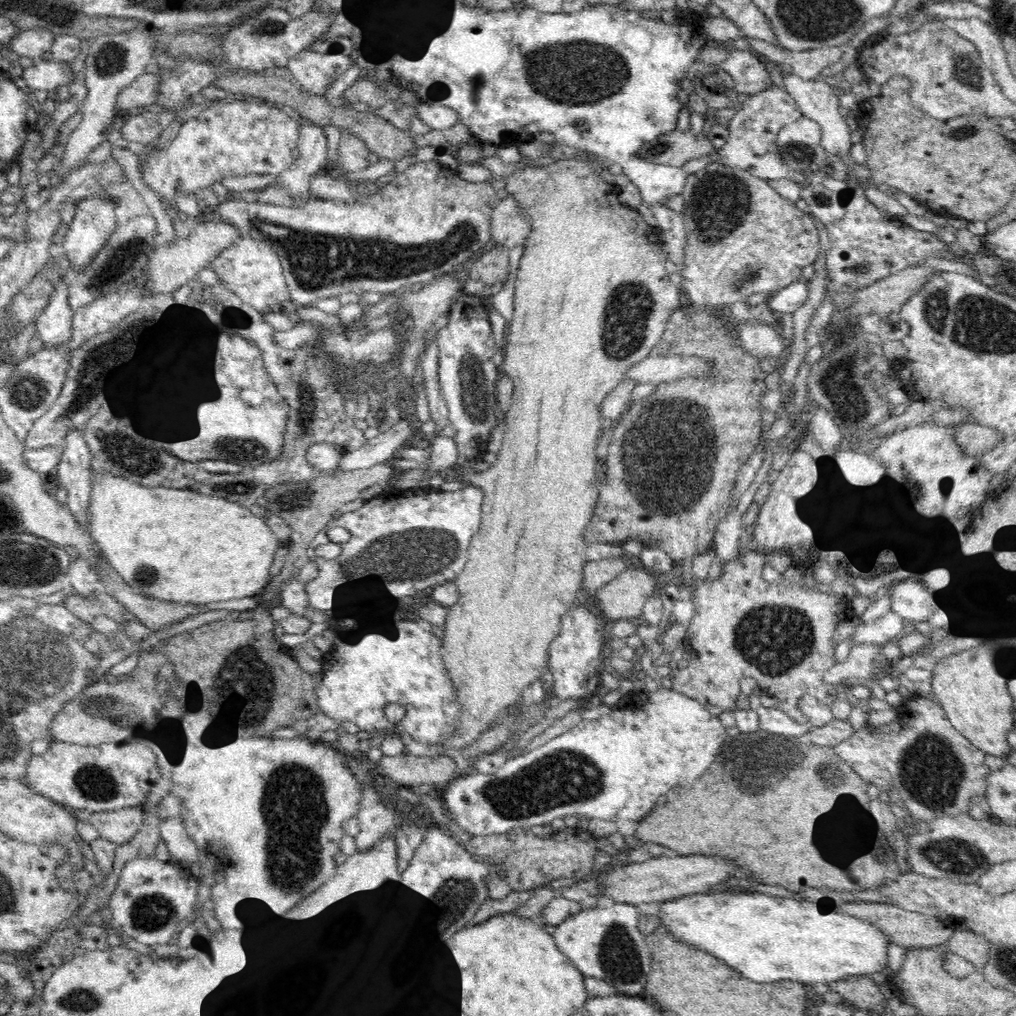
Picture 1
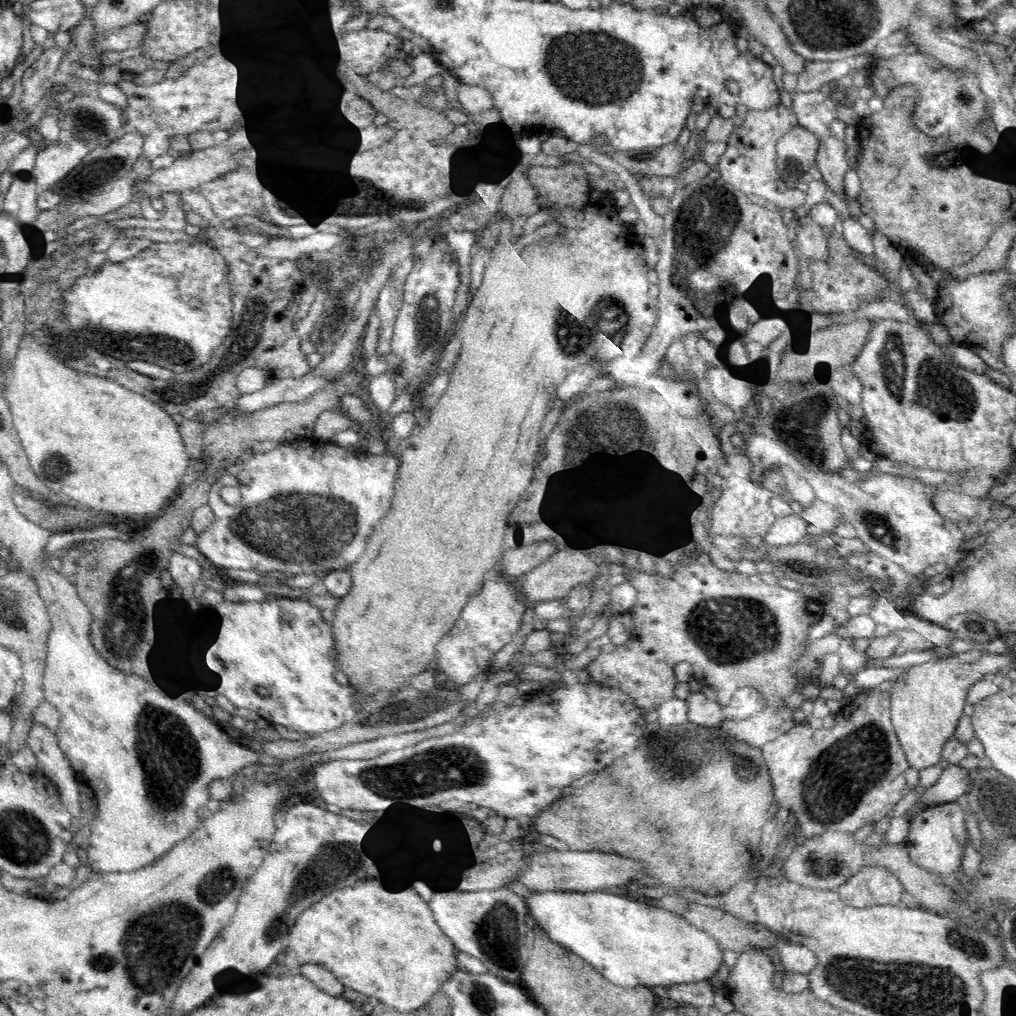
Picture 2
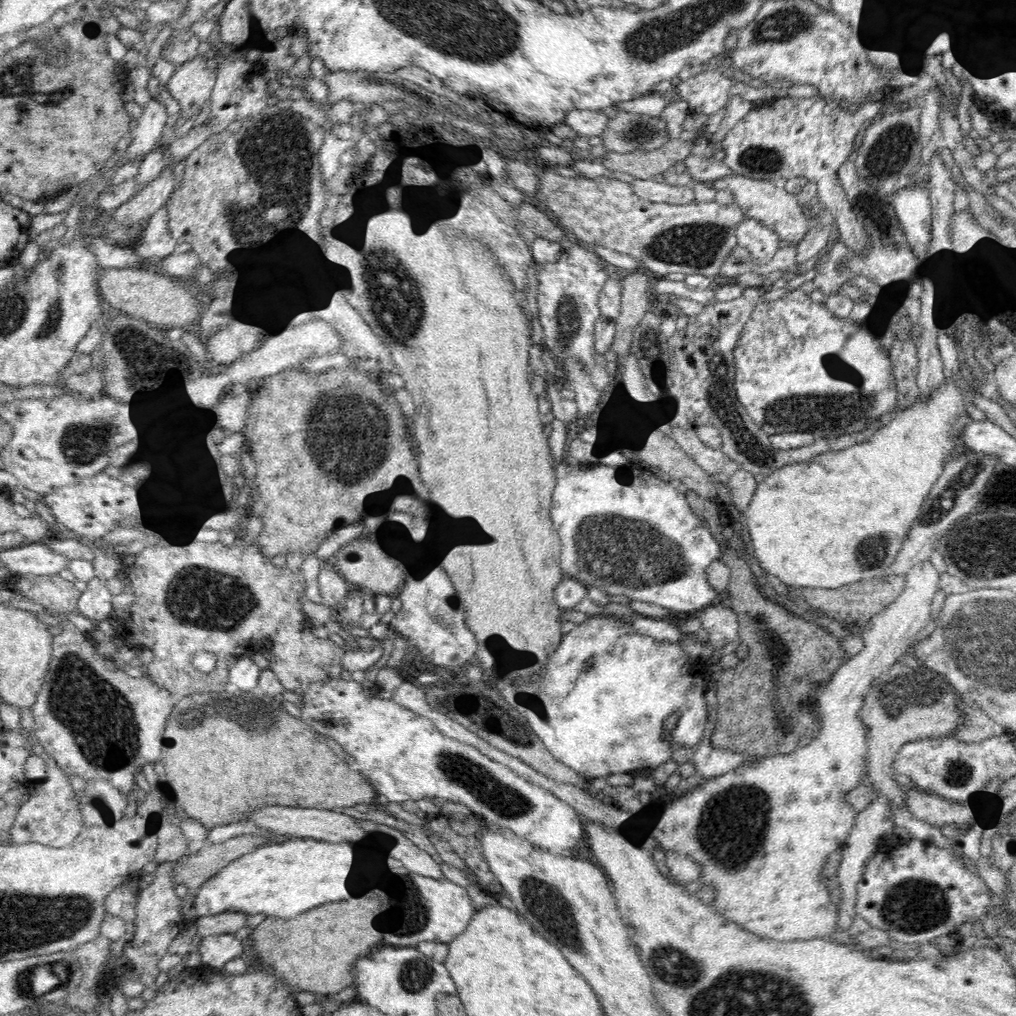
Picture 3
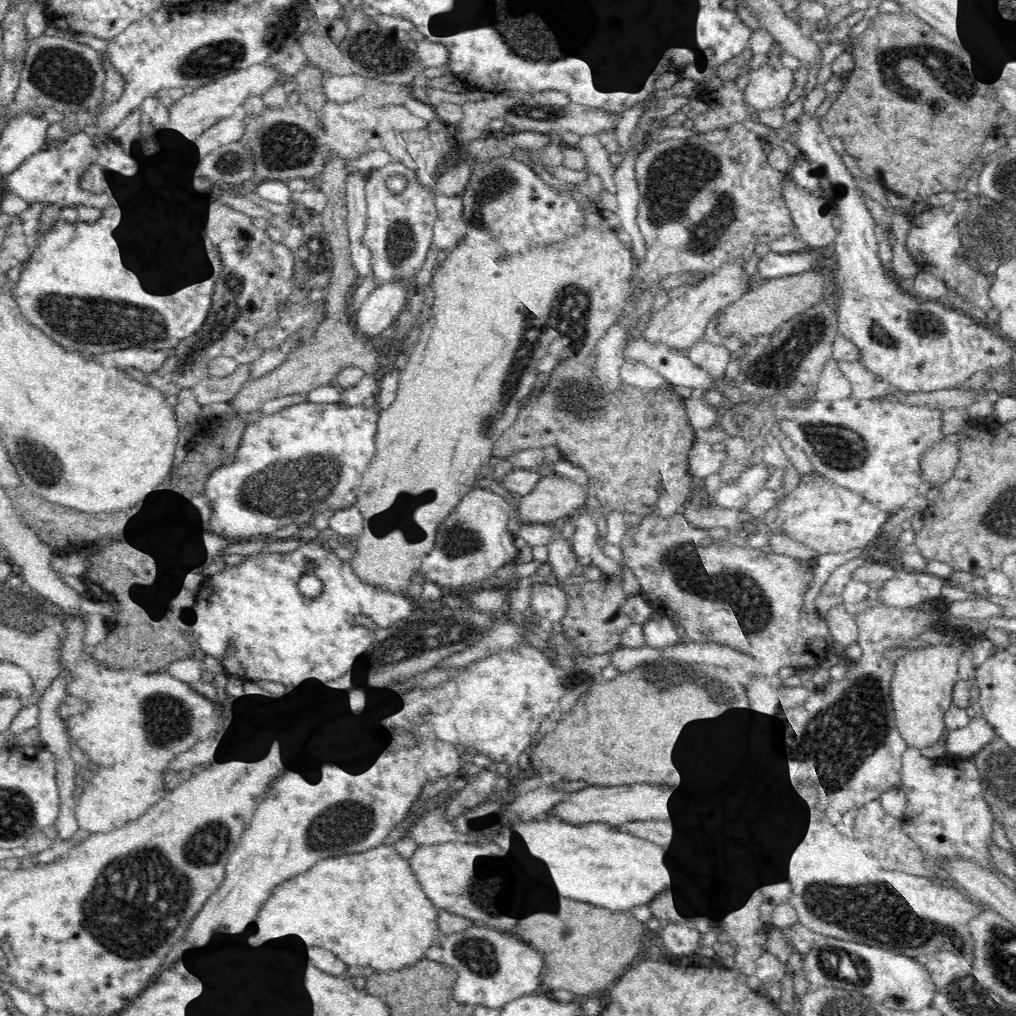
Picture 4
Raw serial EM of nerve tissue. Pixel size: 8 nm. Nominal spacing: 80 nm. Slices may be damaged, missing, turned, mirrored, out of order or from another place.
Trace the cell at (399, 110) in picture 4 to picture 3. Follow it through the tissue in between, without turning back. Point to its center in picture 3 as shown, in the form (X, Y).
(652, 191)

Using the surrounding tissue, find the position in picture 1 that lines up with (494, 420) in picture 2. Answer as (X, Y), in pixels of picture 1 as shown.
(557, 444)

